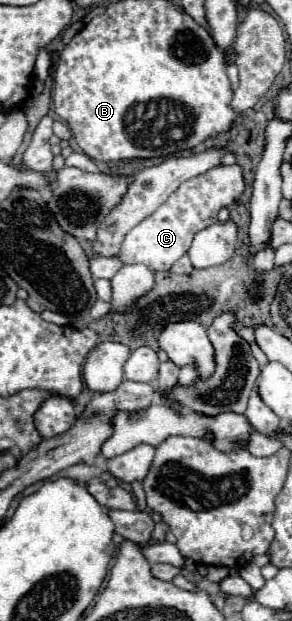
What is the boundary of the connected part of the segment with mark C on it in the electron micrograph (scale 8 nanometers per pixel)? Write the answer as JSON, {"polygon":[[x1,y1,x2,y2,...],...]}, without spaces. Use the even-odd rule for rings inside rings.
{"polygon":[[238,164,232,166,214,166,212,170,208,170,206,174,200,174,196,178,190,178,186,182,180,184,180,188,176,192,170,194,170,198,148,218,144,218,138,226,134,226,120,248,118,258,124,264,146,264,150,266,150,270,168,270,180,256,184,256,190,248,192,236,218,222,218,212,220,208,230,208,232,204,236,204,244,192,246,184,244,184,244,174,242,168]]}

